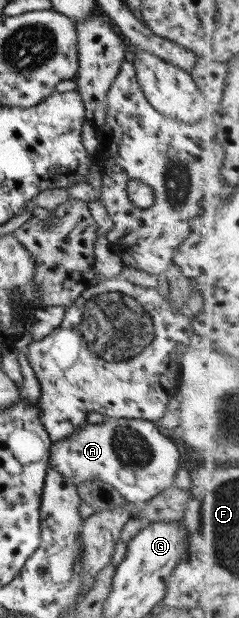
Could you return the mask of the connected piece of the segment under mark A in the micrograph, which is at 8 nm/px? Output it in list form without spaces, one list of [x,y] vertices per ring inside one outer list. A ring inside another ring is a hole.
[[[107,418],[98,424],[90,424],[87,420],[81,424],[79,429],[76,429],[73,433],[68,436],[61,438],[60,440],[54,441],[49,446],[49,466],[53,468],[60,476],[63,476],[65,480],[73,484],[75,487],[86,480],[96,480],[100,479],[100,482],[105,482],[114,488],[116,492],[129,504],[140,506],[146,501],[150,500],[153,496],[166,490],[170,485],[173,484],[173,476],[176,469],[180,466],[180,463],[186,463],[180,453],[178,453],[178,448],[172,443],[172,441],[165,435],[165,433],[156,425],[153,421],[131,419],[131,418]]]

